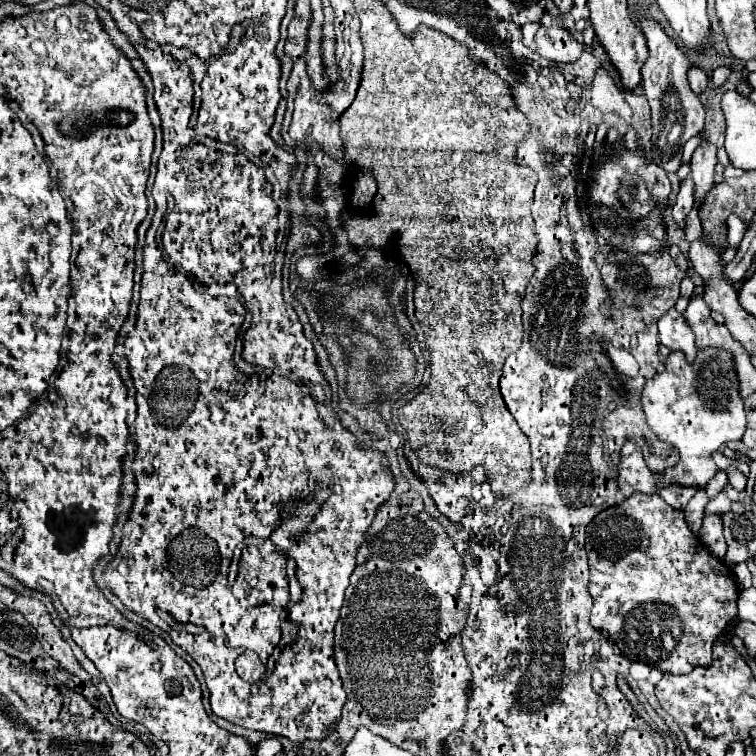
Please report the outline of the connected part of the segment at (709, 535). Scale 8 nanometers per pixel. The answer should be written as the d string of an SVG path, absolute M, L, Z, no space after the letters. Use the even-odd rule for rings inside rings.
M719 513L717 515L709 515L709 517L703 519L699 537L707 545L707 551L713 557L717 557L717 559L725 557L725 549L727 547L725 547L725 539L723 539L723 523L721 523Z

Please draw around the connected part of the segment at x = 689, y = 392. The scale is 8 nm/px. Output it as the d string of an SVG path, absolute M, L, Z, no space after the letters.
M705 349L697 353L695 363L687 363L683 353L671 353L665 361L665 371L647 381L643 389L643 411L651 431L665 443L677 445L679 463L665 473L651 473L641 457L641 449L629 441L621 451L621 465L617 469L619 491L629 497L635 491L657 493L671 483L685 487L705 487L719 471L713 453L729 441L741 441L745 433L743 399L739 397L739 379L733 369L731 355L721 349Z

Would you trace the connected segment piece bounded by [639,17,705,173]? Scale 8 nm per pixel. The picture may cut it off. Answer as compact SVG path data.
M641 17L639 25L645 33L649 49L649 59L645 61L641 75L643 75L643 93L651 105L651 123L653 123L651 153L653 161L661 169L665 169L667 173L675 173L681 167L681 153L685 141L703 131L705 109L699 95L691 91L687 81L687 71L693 67L693 63L683 55L675 39L671 39L655 19Z

